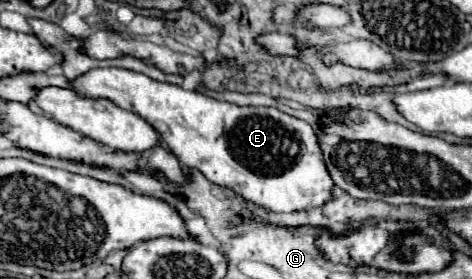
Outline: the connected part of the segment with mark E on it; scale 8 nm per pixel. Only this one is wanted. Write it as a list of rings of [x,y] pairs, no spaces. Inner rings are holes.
[[[108,67],[108,69],[92,69],[86,75],[72,81],[72,89],[84,97],[106,97],[118,107],[140,115],[146,123],[150,123],[160,139],[174,151],[174,155],[182,161],[182,165],[198,169],[206,179],[226,189],[232,189],[240,197],[260,207],[266,207],[276,213],[302,211],[322,207],[332,201],[332,177],[324,167],[324,157],[320,155],[318,129],[310,123],[286,115],[274,107],[238,107],[226,101],[216,101],[196,91],[186,91],[178,85],[154,81],[142,73],[134,73],[128,69]]]

